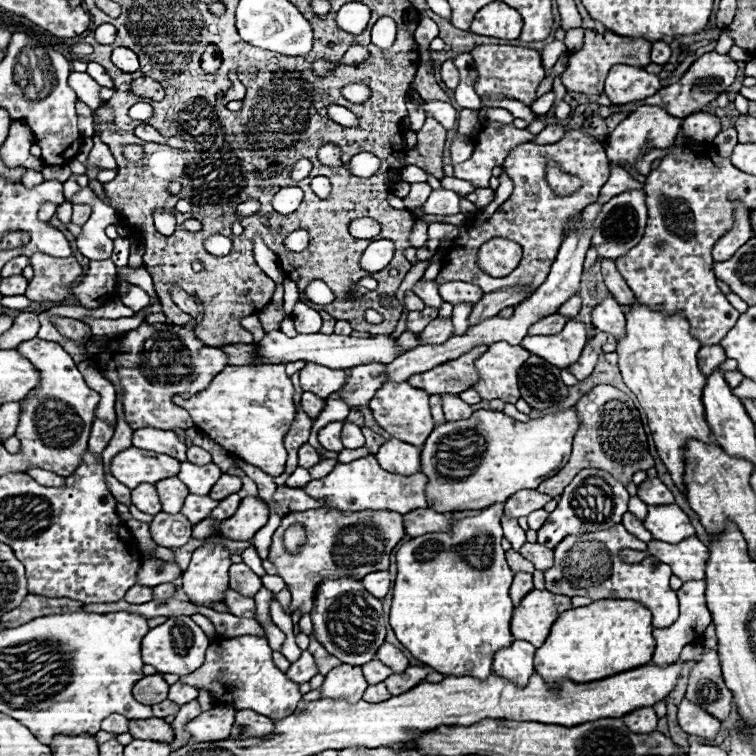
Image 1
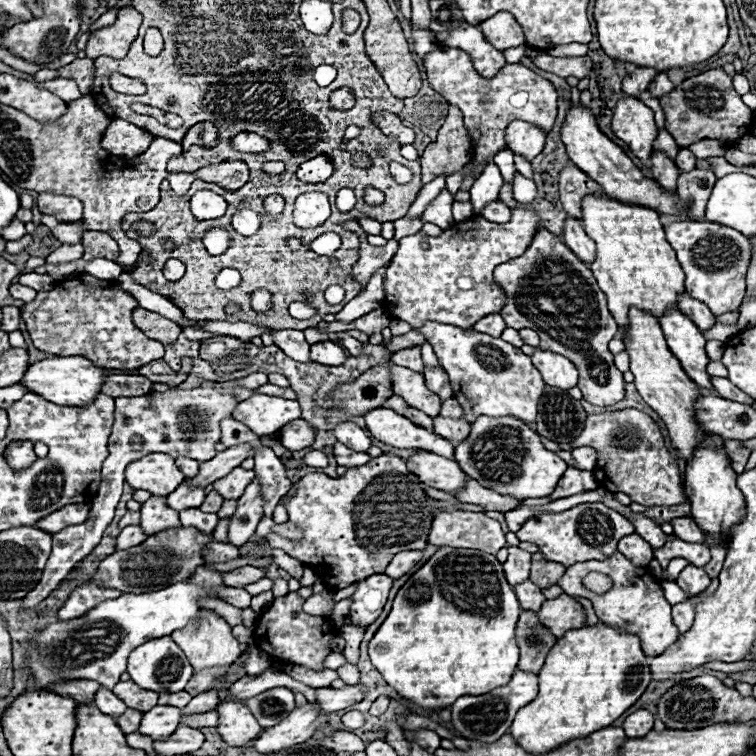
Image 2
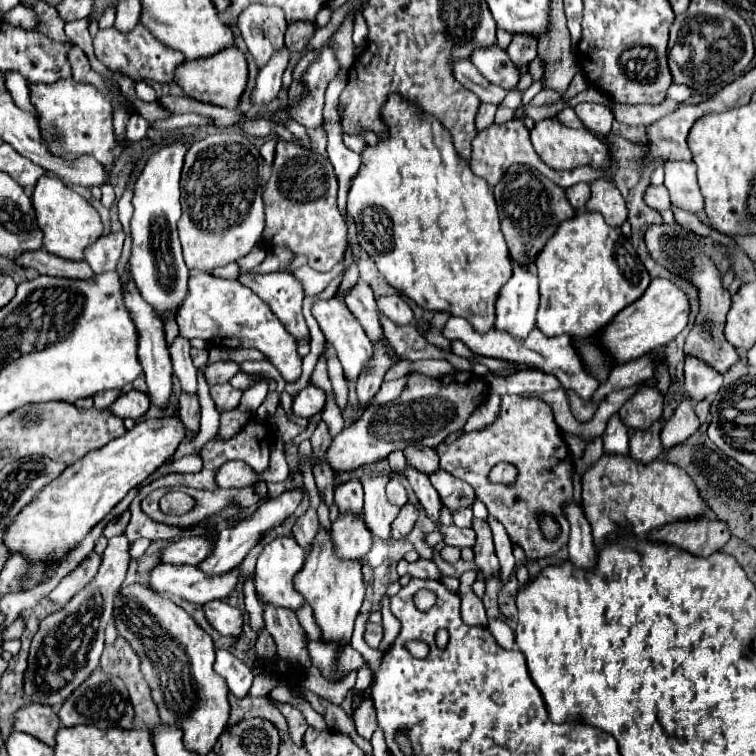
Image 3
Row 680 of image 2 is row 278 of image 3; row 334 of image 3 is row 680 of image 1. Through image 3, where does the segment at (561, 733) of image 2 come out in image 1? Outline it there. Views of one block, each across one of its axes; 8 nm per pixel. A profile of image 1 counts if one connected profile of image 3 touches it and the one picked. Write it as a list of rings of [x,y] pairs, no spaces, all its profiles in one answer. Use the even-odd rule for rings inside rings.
[[[598,600],[590,606],[572,608],[560,614],[560,618],[554,622],[550,636],[546,638],[544,646],[536,650],[534,656],[534,668],[546,682],[556,682],[560,678],[568,678],[578,684],[602,680],[638,666],[644,666],[652,660],[656,640],[652,636],[652,614],[648,608],[638,604],[636,600]]]

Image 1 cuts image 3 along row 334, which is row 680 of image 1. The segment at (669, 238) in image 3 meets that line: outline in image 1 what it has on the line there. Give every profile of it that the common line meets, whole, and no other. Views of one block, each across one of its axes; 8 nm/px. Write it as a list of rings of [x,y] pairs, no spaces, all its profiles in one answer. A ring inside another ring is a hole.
[[[704,648],[702,658],[694,662],[688,674],[686,698],[700,704],[718,720],[724,720],[732,708],[732,692],[726,688],[716,650]]]

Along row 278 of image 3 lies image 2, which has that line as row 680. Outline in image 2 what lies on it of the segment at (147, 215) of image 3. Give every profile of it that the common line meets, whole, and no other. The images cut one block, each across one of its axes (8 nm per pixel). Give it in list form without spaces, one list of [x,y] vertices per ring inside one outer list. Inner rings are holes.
[[[164,636],[158,640],[150,640],[138,646],[136,650],[132,650],[128,658],[128,674],[140,688],[154,690],[154,692],[180,692],[184,690],[194,670],[190,668],[190,662],[186,660],[182,648],[178,648],[178,644],[174,644],[170,636]]]

